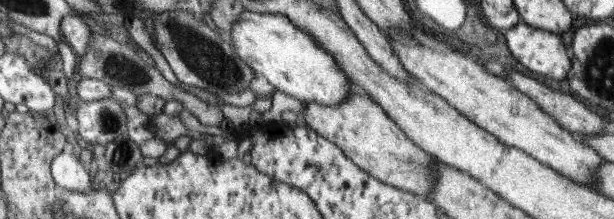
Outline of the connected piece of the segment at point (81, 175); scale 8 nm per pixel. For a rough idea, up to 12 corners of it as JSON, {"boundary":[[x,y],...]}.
{"boundary":[[62,151],[51,164],[55,184],[88,192],[90,174]]}

